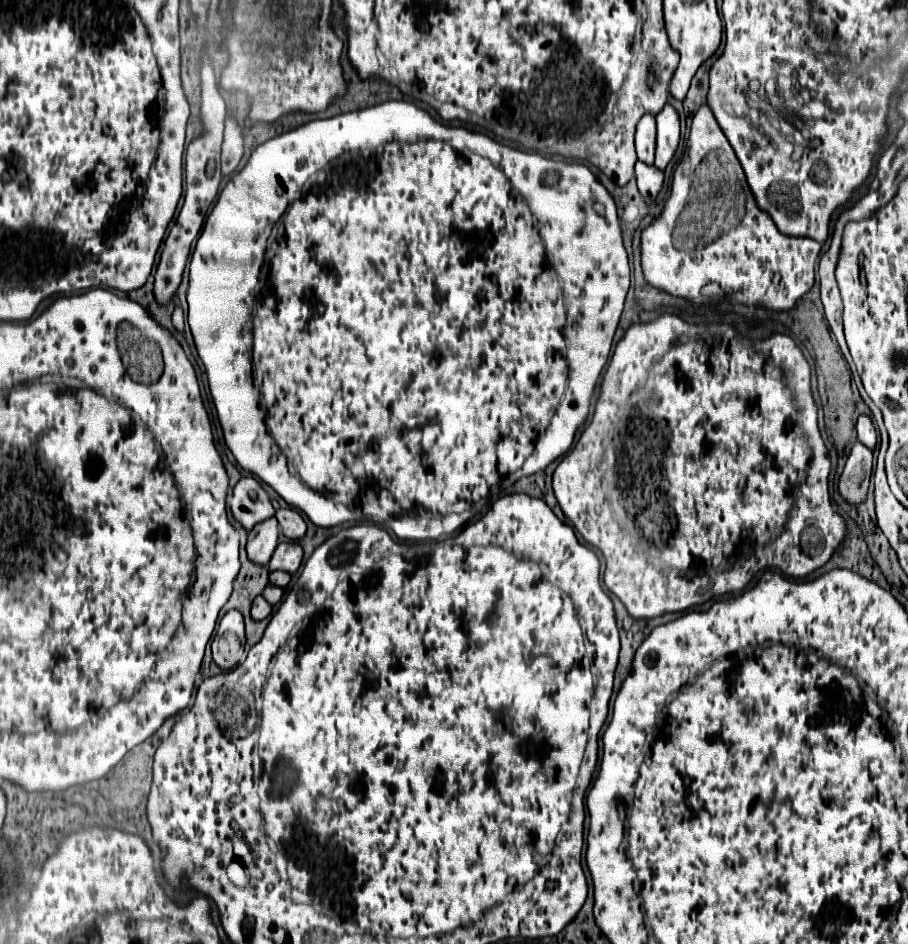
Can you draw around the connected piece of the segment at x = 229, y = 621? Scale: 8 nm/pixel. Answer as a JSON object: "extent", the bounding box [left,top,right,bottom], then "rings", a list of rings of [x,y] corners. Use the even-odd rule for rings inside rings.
{"extent":[212,609,246,671],"rings":[[[232,609],[222,617],[218,631],[212,639],[212,659],[214,659],[214,663],[222,671],[234,669],[240,663],[244,641],[246,641],[246,635],[244,635],[242,615],[236,609]]]}

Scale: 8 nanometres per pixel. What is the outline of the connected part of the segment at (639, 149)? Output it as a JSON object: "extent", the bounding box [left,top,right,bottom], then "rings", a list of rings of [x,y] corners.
{"extent":[636,115,656,165],"rings":[[[644,115],[636,125],[636,153],[646,165],[654,165],[654,145],[656,145],[656,119],[654,115]]]}

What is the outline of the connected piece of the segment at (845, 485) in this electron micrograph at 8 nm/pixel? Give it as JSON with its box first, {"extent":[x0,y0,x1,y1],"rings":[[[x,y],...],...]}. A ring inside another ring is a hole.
{"extent":[838,443,872,507],"rings":[[[854,443],[838,481],[838,491],[848,505],[858,507],[866,501],[870,475],[872,475],[872,451],[862,443]]]}

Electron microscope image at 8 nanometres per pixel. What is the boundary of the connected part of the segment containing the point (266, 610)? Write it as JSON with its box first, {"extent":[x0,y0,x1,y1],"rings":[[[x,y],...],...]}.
{"extent":[250,595,272,621],"rings":[[[258,595],[258,597],[254,599],[254,603],[252,603],[250,615],[252,615],[254,621],[262,621],[262,619],[266,619],[266,617],[270,615],[270,611],[272,611],[272,607],[268,605],[268,601],[266,601],[262,595]]]}

